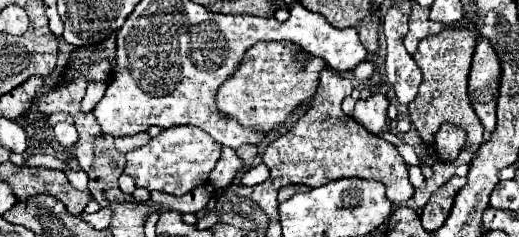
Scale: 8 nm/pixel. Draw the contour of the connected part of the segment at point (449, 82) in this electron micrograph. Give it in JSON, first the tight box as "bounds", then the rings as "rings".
{"bounds":[408,28,484,154],"rings":[[[452,28],[452,30],[444,30],[440,34],[424,38],[418,46],[418,52],[414,54],[414,60],[422,70],[422,82],[420,82],[420,90],[414,98],[414,102],[408,104],[408,112],[410,112],[410,122],[418,130],[420,138],[422,138],[424,146],[430,150],[430,154],[434,154],[434,138],[436,138],[434,134],[440,130],[442,124],[460,126],[466,132],[466,144],[468,142],[470,144],[484,142],[482,124],[480,124],[478,116],[474,114],[468,94],[466,94],[468,70],[470,70],[474,46],[476,46],[476,36],[472,30]]]}

